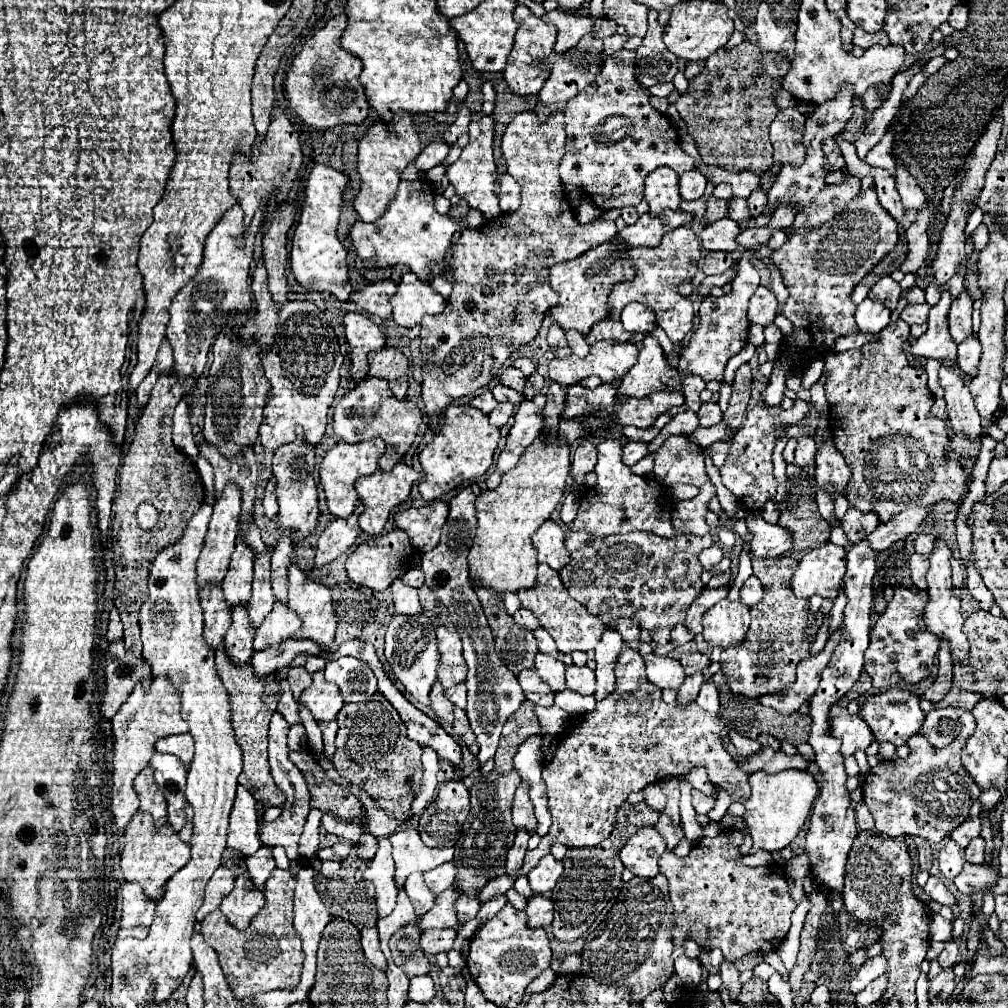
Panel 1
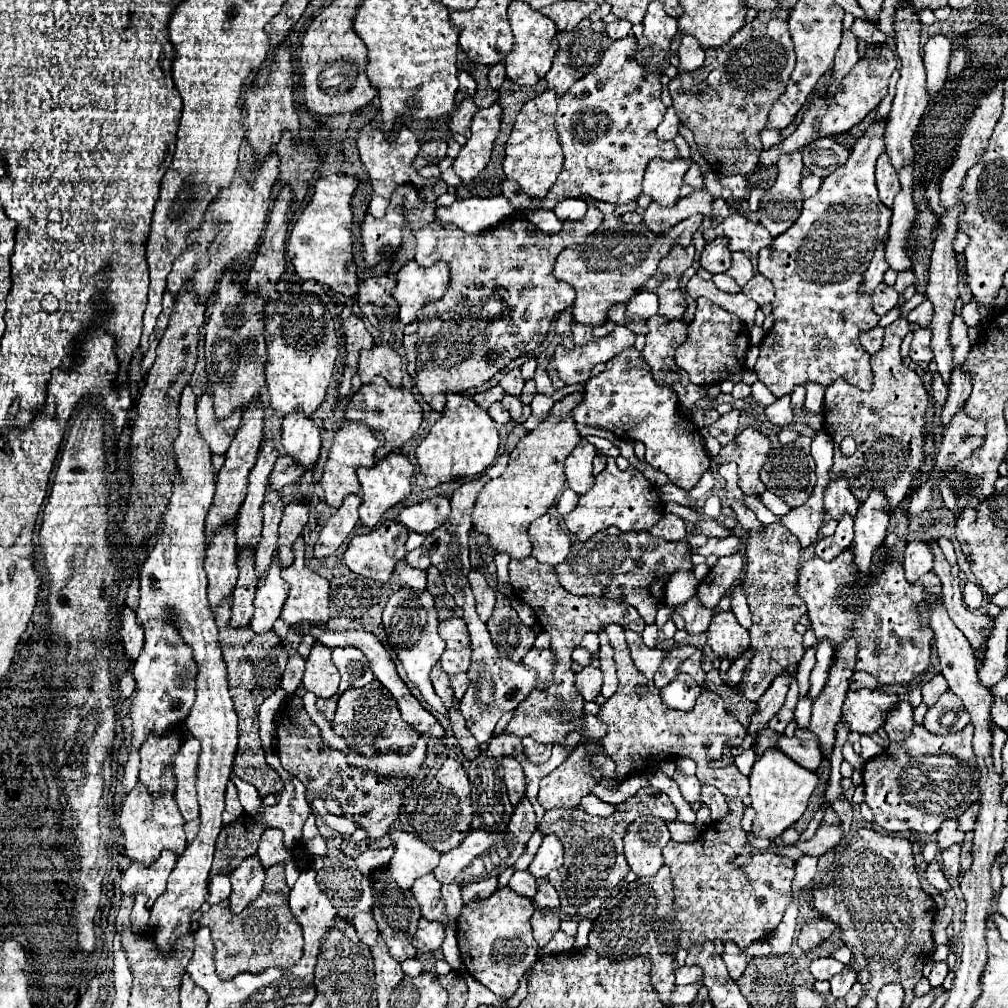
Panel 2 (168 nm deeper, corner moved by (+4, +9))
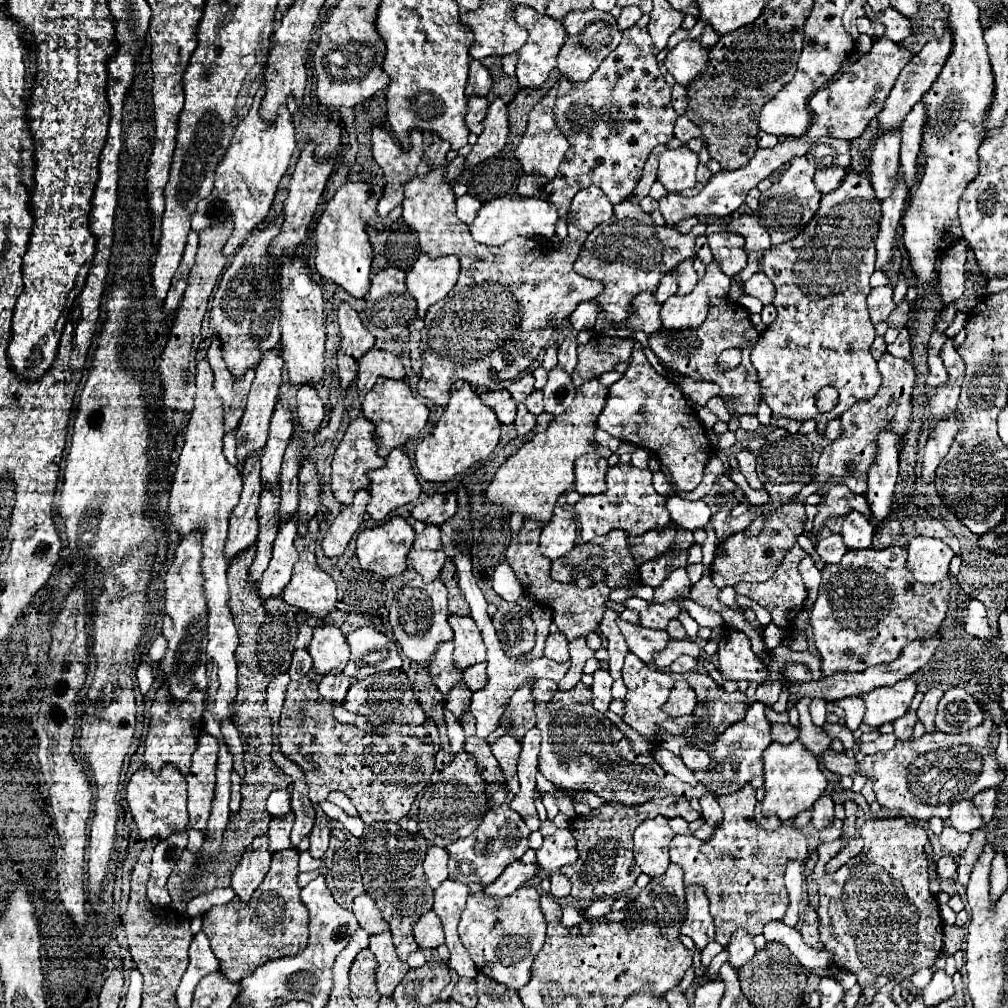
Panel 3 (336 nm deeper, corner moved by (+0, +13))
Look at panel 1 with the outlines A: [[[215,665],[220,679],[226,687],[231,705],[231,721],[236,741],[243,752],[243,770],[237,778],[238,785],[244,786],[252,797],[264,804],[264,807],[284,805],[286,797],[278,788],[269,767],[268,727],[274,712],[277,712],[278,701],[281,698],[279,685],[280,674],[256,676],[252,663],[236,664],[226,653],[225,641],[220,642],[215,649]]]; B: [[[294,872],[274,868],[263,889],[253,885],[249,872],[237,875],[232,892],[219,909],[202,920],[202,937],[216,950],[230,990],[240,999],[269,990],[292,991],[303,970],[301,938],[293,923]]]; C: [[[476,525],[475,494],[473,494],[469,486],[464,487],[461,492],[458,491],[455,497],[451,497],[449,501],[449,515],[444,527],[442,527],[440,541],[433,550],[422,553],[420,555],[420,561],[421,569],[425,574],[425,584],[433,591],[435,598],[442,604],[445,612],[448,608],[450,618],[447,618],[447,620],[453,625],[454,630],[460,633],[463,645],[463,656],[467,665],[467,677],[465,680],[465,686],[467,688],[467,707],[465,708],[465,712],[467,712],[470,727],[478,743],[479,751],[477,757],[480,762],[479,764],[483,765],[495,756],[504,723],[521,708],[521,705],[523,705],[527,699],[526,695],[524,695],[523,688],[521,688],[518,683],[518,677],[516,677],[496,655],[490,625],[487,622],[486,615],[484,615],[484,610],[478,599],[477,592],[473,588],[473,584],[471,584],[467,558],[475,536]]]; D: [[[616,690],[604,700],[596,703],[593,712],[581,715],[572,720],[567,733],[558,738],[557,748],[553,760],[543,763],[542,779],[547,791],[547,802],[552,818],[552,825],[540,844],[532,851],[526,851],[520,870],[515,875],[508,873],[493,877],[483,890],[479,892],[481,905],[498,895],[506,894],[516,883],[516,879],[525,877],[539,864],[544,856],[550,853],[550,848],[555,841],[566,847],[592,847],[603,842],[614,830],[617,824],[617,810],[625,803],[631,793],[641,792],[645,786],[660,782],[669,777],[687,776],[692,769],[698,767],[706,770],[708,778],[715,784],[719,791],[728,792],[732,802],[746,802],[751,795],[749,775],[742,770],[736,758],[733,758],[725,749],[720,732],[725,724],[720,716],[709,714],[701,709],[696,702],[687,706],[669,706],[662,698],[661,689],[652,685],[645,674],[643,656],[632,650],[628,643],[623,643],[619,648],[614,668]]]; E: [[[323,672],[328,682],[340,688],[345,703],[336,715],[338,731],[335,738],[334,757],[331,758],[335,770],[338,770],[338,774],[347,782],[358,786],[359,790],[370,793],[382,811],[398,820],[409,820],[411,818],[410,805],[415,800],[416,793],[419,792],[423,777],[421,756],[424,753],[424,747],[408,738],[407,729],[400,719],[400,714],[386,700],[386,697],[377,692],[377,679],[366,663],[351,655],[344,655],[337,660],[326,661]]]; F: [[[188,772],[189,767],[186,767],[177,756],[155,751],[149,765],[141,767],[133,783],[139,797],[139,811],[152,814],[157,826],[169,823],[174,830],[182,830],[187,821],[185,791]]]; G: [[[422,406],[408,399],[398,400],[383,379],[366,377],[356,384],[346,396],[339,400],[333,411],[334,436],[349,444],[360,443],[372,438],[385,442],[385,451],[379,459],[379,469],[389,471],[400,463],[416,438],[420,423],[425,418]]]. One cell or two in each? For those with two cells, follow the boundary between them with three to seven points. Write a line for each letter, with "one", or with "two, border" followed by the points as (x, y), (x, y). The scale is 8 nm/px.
A: one
B: two, border (263, 889), (264, 904), (243, 929), (233, 926), (219, 908)
C: one
D: one
E: two, border (376, 692), (365, 700), (345, 704)
F: two, border (148, 765), (152, 769), (155, 783), (167, 802), (167, 822)
G: one

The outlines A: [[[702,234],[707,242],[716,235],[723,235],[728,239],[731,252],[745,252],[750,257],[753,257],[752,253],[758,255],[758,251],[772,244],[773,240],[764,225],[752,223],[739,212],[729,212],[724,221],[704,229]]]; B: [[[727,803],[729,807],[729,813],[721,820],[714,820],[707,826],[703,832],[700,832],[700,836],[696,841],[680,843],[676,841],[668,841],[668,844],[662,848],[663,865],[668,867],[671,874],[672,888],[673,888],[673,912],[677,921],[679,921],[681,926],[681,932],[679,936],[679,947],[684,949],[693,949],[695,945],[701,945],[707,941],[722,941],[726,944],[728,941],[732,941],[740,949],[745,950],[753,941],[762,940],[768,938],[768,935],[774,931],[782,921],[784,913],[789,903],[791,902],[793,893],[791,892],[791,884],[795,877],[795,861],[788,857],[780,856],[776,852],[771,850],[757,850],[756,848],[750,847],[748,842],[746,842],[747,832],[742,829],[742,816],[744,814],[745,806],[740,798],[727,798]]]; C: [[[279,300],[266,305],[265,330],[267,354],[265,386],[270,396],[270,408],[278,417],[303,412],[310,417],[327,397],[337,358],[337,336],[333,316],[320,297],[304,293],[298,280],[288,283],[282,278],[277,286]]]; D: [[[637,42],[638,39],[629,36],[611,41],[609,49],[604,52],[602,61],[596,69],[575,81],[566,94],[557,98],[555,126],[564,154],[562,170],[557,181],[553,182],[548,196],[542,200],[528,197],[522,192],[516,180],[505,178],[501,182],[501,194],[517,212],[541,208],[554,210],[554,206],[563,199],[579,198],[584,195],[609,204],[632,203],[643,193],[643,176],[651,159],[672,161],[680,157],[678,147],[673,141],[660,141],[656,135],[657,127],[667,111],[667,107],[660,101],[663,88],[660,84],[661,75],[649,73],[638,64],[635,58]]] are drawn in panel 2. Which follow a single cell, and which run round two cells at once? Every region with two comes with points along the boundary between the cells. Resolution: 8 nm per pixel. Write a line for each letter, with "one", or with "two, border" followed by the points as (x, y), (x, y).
A: one
B: one
C: one
D: one

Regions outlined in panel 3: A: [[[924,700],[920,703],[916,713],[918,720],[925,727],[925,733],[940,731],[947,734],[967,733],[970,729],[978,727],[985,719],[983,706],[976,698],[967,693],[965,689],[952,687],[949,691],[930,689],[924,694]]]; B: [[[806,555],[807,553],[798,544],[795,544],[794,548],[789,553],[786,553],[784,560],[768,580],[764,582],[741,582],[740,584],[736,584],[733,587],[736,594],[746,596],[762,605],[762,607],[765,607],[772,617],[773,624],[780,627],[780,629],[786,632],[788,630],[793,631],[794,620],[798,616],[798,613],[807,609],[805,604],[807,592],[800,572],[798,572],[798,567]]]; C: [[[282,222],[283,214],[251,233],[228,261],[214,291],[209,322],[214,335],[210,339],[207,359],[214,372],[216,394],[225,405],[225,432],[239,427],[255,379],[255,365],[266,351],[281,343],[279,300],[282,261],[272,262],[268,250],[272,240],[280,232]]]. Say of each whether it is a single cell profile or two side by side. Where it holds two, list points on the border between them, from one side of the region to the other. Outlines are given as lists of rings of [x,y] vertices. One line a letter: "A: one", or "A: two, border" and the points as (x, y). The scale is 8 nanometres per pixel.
A: two, border (944, 692), (939, 698), (934, 715), (934, 725), (937, 730)
B: one
C: two, border (214, 334), (222, 340), (222, 358), (235, 377), (240, 377), (250, 367), (254, 368)

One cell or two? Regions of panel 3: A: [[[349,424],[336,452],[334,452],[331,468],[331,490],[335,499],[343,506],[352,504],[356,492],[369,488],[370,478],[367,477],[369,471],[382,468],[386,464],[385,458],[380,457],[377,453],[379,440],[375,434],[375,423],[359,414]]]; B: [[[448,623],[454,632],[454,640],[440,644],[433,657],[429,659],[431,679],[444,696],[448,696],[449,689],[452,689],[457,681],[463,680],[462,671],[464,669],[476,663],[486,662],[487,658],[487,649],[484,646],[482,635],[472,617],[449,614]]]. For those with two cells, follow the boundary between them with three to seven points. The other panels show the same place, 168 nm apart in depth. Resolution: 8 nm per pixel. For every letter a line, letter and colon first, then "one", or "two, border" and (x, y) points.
A: one
B: two, border (453, 641), (452, 658), (454, 664), (461, 671)

